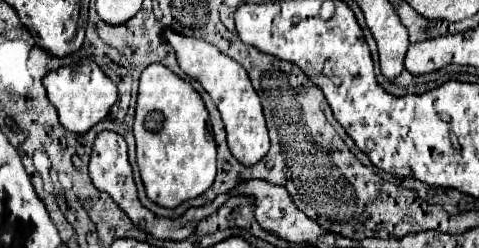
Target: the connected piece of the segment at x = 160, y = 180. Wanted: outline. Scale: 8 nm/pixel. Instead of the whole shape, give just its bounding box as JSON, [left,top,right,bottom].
[133,63,217,209]

